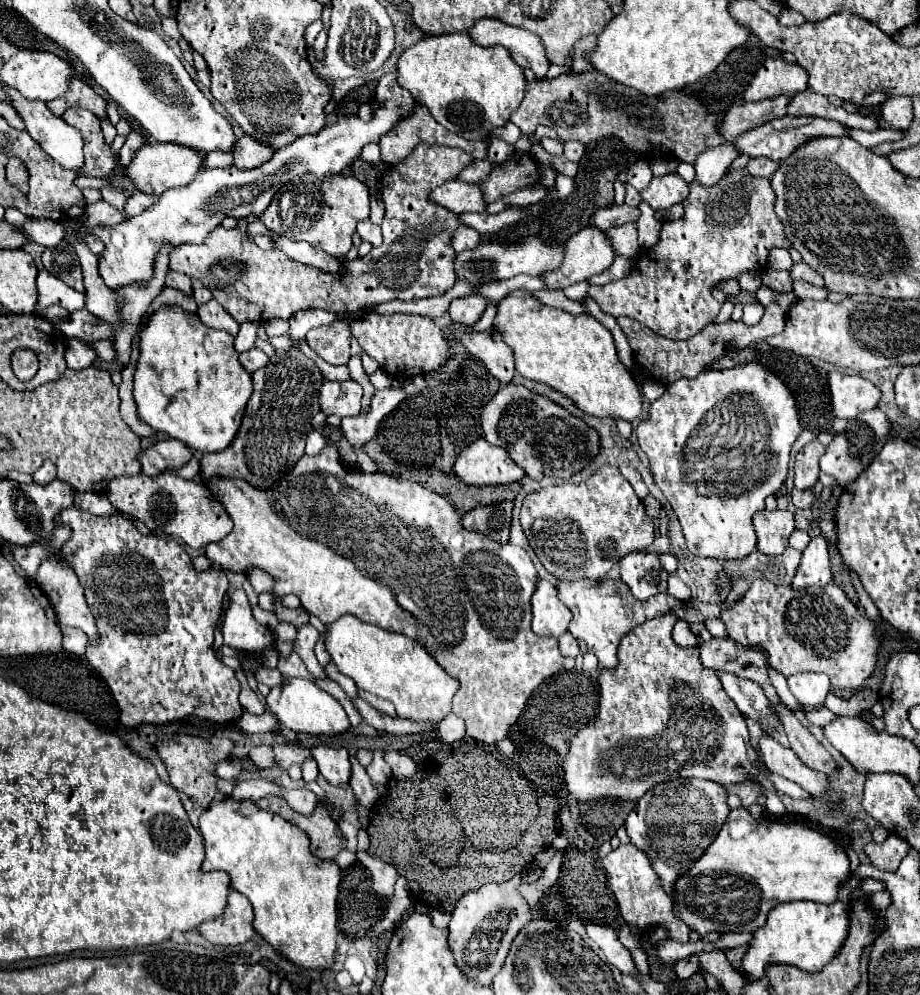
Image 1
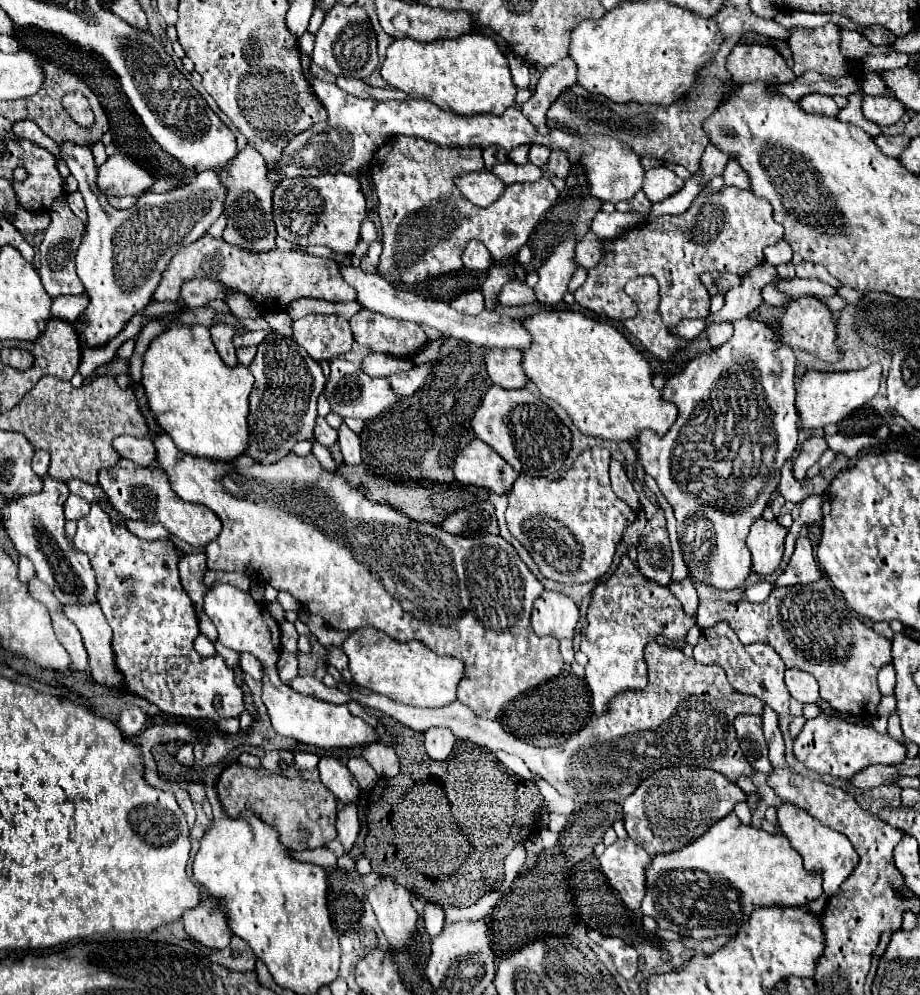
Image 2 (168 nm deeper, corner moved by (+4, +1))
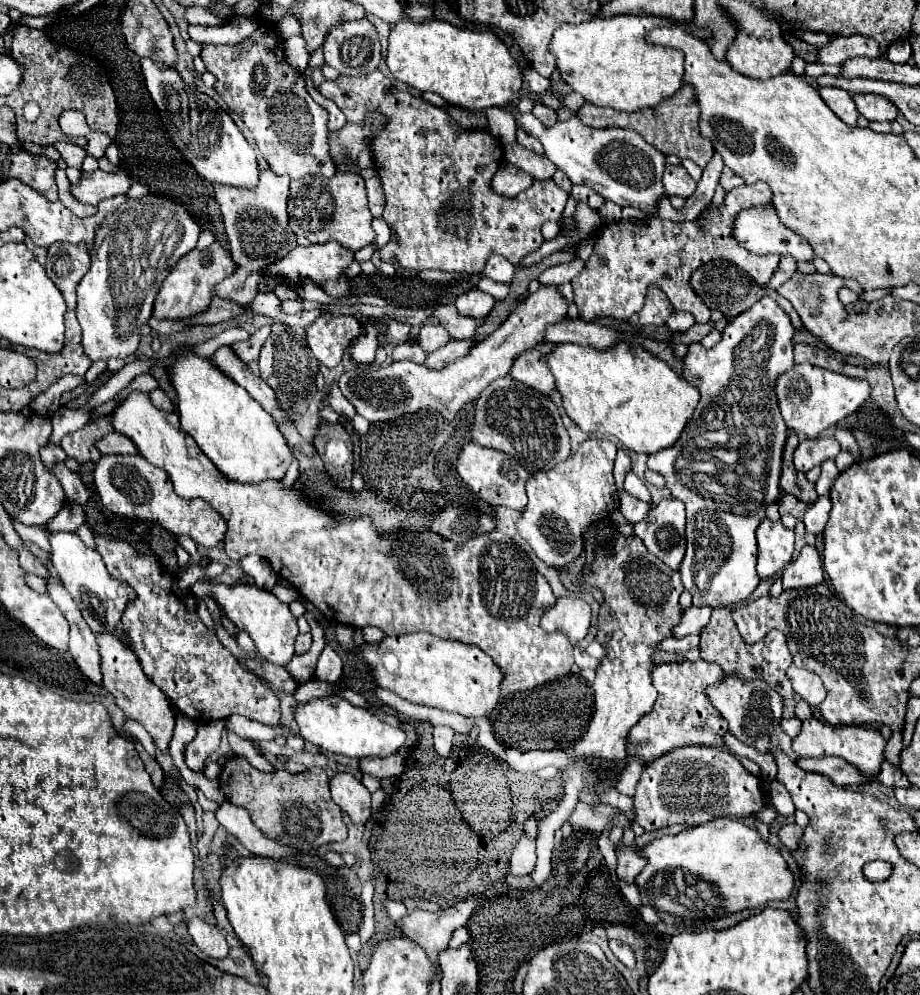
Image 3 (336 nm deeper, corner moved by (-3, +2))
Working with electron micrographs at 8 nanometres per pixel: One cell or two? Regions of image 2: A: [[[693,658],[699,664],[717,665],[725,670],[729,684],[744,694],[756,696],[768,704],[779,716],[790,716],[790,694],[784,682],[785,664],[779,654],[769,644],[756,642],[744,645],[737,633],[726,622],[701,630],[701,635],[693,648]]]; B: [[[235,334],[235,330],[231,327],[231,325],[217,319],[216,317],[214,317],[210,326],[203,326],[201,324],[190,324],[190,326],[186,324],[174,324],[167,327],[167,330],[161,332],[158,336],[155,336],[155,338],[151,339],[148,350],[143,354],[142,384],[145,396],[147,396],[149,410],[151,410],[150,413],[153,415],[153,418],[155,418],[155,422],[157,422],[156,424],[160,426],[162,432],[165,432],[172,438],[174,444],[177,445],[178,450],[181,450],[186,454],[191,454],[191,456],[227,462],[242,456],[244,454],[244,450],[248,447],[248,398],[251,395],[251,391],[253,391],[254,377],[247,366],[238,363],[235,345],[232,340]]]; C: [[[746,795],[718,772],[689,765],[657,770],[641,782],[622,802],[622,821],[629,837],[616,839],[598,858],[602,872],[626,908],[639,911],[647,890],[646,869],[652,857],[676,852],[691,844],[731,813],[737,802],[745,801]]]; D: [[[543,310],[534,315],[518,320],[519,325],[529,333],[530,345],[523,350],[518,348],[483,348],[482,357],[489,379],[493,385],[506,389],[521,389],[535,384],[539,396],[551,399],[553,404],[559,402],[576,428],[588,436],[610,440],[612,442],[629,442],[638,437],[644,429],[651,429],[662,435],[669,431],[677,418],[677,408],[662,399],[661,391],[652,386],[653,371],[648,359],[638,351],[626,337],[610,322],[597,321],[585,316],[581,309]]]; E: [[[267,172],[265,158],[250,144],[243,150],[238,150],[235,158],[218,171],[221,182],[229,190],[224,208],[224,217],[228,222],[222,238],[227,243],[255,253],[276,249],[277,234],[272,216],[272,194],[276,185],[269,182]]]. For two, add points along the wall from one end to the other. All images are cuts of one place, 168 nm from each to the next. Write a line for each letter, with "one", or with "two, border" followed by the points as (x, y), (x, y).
A: one
B: two, border (208, 326), (211, 341), (221, 359), (231, 366), (238, 363)
C: two, border (628, 838), (630, 837), (634, 840), (651, 857)
D: two, border (521, 350), (520, 365), (529, 383)
E: one

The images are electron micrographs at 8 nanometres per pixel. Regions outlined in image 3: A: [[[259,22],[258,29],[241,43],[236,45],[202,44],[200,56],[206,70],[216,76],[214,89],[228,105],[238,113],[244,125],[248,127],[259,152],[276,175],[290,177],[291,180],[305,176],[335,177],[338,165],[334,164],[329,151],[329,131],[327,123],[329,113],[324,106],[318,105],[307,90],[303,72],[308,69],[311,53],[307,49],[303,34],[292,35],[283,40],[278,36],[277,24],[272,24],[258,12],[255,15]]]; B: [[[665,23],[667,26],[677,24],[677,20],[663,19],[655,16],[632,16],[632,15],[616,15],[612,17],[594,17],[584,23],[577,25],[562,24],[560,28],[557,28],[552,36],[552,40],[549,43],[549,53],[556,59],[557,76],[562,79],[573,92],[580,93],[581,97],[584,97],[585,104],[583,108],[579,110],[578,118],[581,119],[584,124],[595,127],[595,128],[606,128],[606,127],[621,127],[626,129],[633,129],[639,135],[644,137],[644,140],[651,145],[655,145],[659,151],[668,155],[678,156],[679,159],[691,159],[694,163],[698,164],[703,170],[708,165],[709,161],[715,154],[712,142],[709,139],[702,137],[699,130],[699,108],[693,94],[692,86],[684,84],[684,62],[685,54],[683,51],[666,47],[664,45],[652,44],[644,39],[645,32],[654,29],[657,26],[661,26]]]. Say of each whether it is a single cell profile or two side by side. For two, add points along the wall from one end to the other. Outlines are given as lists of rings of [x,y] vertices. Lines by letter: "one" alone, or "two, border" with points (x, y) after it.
A: two, border (284, 40), (282, 46), (285, 59), (302, 73)
B: two, border (683, 83), (673, 94), (653, 108), (625, 111), (611, 107), (600, 107), (585, 102)

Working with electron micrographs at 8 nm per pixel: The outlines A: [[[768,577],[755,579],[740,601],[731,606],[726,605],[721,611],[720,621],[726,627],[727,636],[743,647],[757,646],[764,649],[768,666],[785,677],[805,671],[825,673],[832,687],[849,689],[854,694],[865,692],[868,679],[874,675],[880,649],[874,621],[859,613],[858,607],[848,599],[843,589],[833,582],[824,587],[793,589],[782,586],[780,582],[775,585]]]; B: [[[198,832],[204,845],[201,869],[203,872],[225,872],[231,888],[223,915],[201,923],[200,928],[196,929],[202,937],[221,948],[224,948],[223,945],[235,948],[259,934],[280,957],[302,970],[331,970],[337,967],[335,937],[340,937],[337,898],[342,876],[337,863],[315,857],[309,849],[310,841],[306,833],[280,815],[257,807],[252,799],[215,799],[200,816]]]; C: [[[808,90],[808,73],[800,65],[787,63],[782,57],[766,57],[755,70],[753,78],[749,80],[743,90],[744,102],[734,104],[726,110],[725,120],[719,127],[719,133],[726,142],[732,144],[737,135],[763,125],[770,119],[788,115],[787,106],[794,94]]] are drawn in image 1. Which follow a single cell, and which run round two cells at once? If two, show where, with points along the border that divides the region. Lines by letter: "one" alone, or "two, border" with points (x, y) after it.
A: one
B: two, border (231, 889), (240, 892), (250, 902), (253, 914), (252, 929), (256, 933)
C: two, border (793, 95), (785, 93), (744, 102)

